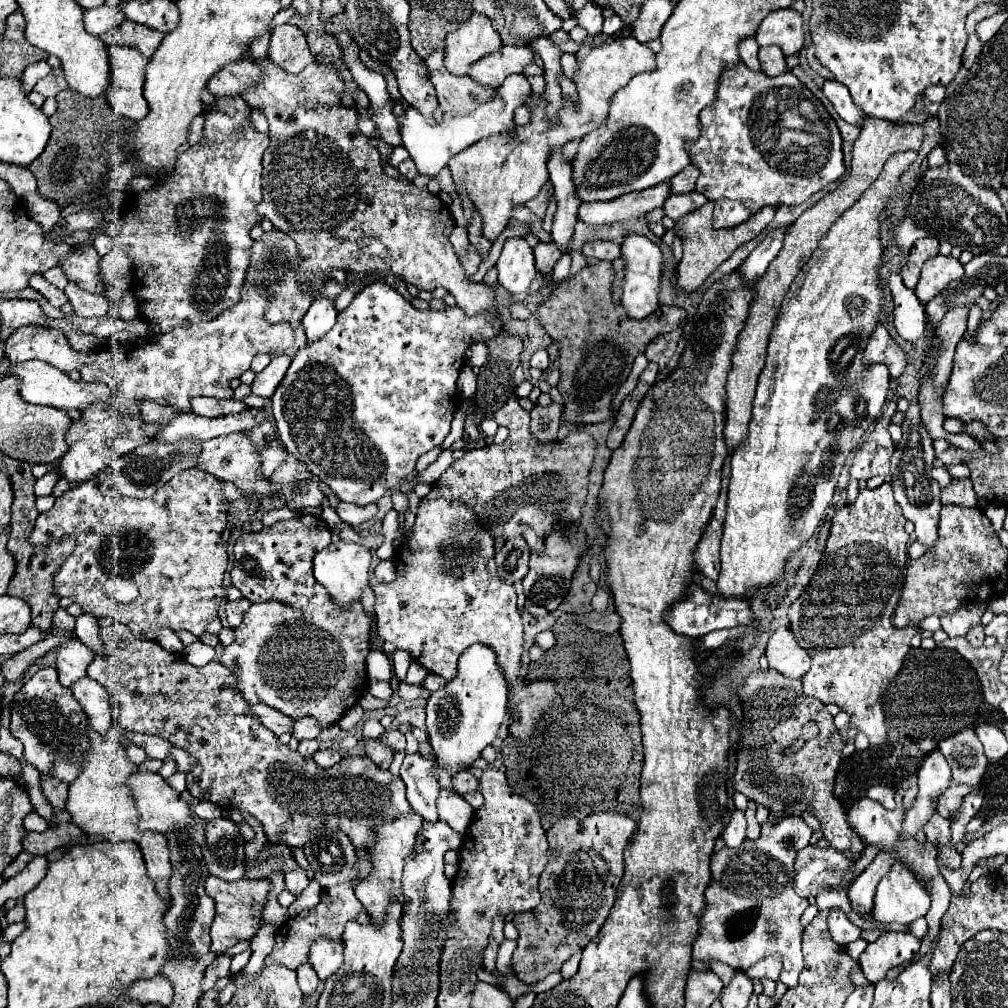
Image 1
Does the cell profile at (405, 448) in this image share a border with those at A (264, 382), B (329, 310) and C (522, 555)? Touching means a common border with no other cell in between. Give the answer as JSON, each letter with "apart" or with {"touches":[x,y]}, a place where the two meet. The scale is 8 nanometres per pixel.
{"A":{"touches":[282,378]},"B":{"touches":[326,332]},"C":"apart"}

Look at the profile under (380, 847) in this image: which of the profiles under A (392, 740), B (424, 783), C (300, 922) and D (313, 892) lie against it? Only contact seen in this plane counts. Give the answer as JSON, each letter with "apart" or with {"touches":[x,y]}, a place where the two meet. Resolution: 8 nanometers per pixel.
{"A":"apart","B":{"touches":[418,815]},"C":{"touches":[363,906]},"D":"apart"}

